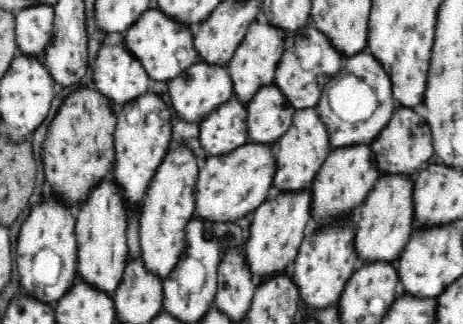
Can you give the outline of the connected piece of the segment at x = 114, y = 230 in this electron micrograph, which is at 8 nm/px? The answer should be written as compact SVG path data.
M108 179L102 185L91 191L90 199L80 208L75 220L75 238L77 241L77 277L79 281L86 284L86 288L92 288L96 292L102 292L112 297L113 293L120 287L130 258L126 245L127 215L122 203L120 203L120 192L116 192L116 186Z

